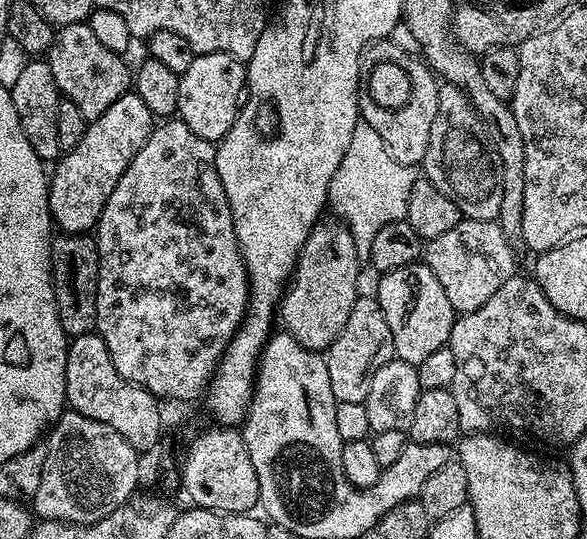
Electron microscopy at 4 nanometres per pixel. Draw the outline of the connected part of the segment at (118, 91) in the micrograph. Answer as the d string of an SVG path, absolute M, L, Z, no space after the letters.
M89 21L57 27L48 51L58 93L72 100L88 120L104 116L104 112L108 112L108 108L112 108L112 104L131 89L132 70L126 67L126 60L123 55L112 52L112 48L104 48L104 44L100 44Z

